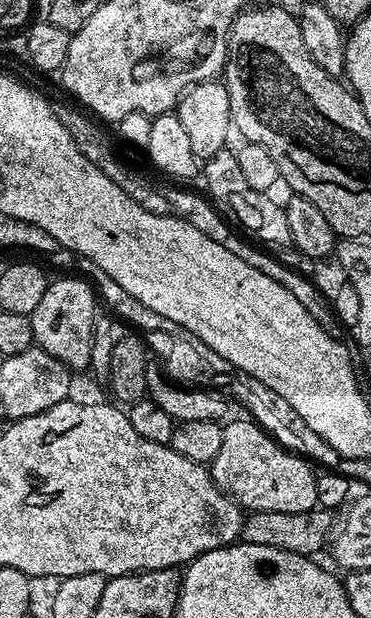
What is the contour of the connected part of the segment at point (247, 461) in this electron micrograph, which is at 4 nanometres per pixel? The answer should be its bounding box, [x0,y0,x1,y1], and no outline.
[210,419,317,514]

